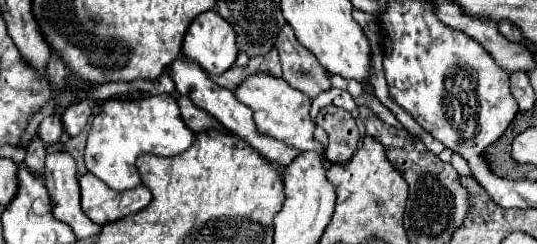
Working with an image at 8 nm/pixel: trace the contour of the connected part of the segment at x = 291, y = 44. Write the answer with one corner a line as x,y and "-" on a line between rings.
290,25
282,27
282,33
278,35
274,49
280,55
280,63
284,71
282,77
288,85
306,93
308,97
316,97
320,91
330,89
330,79
326,71
314,59
314,55
298,43

